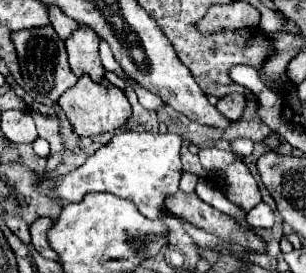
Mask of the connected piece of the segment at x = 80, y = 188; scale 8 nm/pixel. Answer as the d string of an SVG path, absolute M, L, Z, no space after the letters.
M125 131L117 133L107 145L95 151L79 169L67 173L57 181L55 193L67 203L77 203L83 195L91 191L105 191L117 197L129 199L137 209L149 217L157 219L161 215L161 205L167 195L173 195L179 189L181 179L181 143L183 135L177 133L135 133Z

